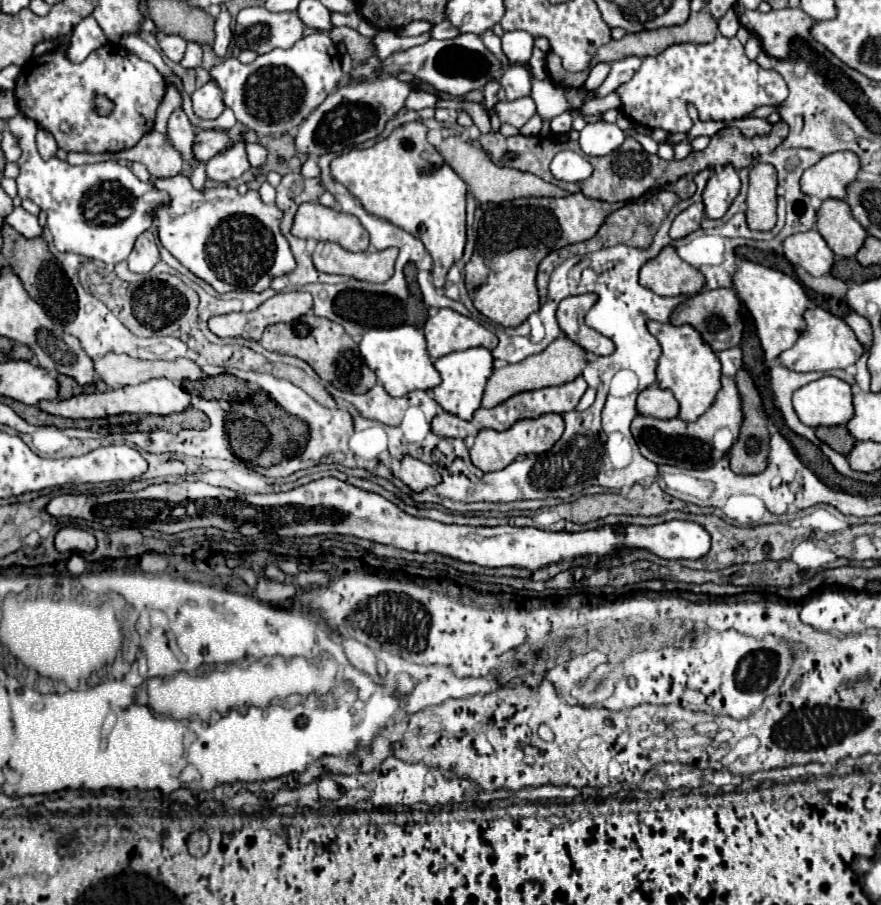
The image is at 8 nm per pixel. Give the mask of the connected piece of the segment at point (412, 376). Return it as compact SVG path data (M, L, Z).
M400 325L392 329L368 329L368 333L364 333L360 341L360 353L366 365L376 373L378 381L392 397L400 397L416 389L428 391L440 383L440 375L426 351L424 333L412 325Z

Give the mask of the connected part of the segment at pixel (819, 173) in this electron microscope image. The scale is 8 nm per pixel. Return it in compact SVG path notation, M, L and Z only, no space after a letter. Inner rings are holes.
M852 151L830 153L802 173L800 189L802 193L814 195L822 201L828 197L844 199L846 185L856 179L858 169L860 169L860 159Z

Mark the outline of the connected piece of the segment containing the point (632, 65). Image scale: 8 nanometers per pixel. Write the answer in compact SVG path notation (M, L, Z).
M628 57L624 61L614 61L610 75L606 77L606 81L596 91L590 93L590 99L594 99L594 97L606 97L608 93L612 93L614 89L618 89L620 85L628 83L632 79L632 75L640 69L640 63L642 61L638 57Z

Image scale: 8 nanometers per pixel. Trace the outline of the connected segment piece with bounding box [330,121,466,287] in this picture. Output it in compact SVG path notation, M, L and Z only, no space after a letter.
M410 121L396 127L386 139L378 141L374 147L368 149L350 149L344 155L338 155L330 163L332 177L342 183L354 197L358 197L368 209L368 213L386 219L404 231L418 237L424 247L428 249L434 267L432 267L432 281L434 287L444 287L446 273L462 257L464 243L466 243L466 183L454 173L452 167L444 163L440 153L426 141L426 125L422 121Z

